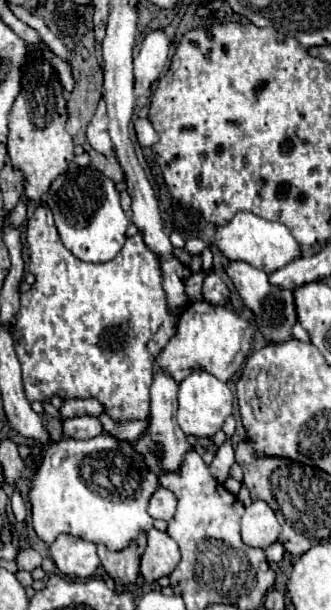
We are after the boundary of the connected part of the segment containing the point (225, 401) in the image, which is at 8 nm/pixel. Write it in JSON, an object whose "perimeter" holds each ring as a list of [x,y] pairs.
{"perimeter":[[[192,371],[178,389],[178,425],[186,435],[212,437],[222,429],[226,417],[234,411],[234,397],[228,383],[216,379],[208,371]]]}

